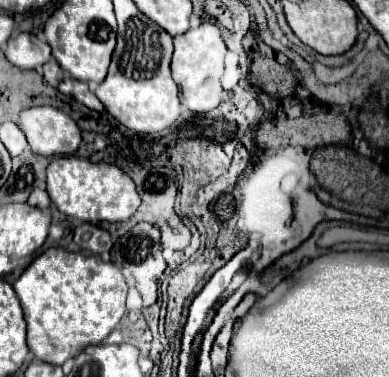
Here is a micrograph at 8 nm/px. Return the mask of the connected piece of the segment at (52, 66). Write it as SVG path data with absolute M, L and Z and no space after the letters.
M51 59L51 61L47 61L47 63L43 65L43 77L45 77L47 83L53 85L53 87L57 87L57 85L63 81L63 71L61 71L59 65L55 63L55 59Z

